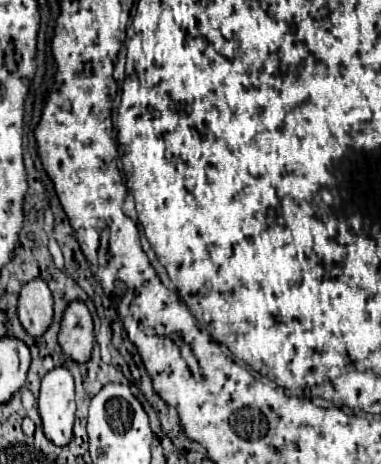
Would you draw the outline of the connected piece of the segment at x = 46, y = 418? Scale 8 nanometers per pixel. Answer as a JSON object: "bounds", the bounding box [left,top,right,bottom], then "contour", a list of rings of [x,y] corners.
{"bounds":[38,368,76,446],"contour":[[[54,368],[42,378],[38,412],[44,436],[56,446],[68,446],[74,436],[72,426],[76,420],[76,402],[74,378],[66,368]]]}

